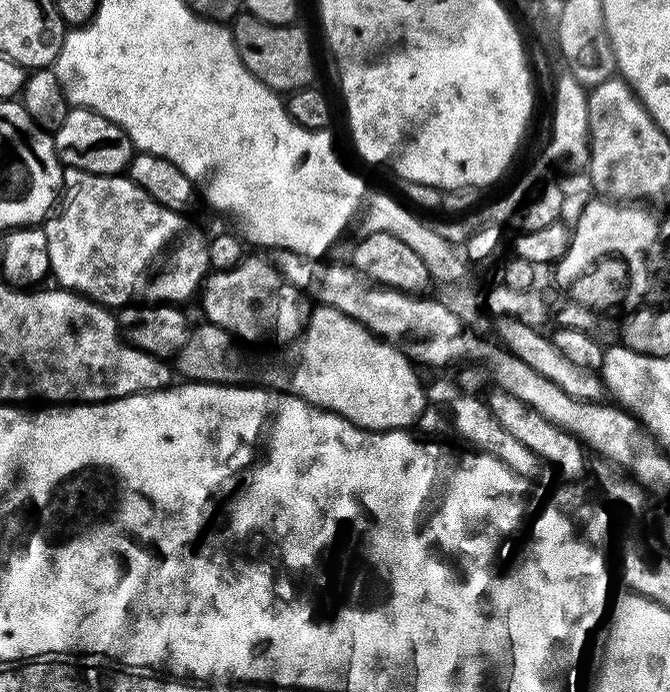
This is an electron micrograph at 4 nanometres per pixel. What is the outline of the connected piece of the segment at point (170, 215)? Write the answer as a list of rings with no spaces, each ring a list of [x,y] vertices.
[[[72,170],[66,180],[68,185],[63,189],[58,211],[49,224],[43,225],[46,250],[50,250],[50,276],[60,283],[57,285],[61,289],[75,292],[109,310],[127,308],[129,304],[180,306],[185,303],[183,300],[201,291],[210,272],[209,241],[204,240],[198,229],[191,228],[181,213],[154,202],[126,174],[94,176],[91,172]]]

